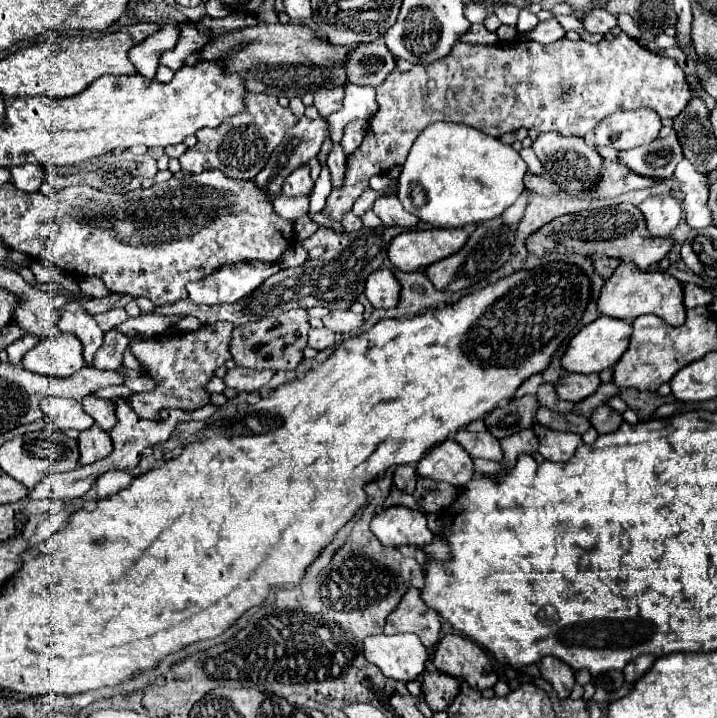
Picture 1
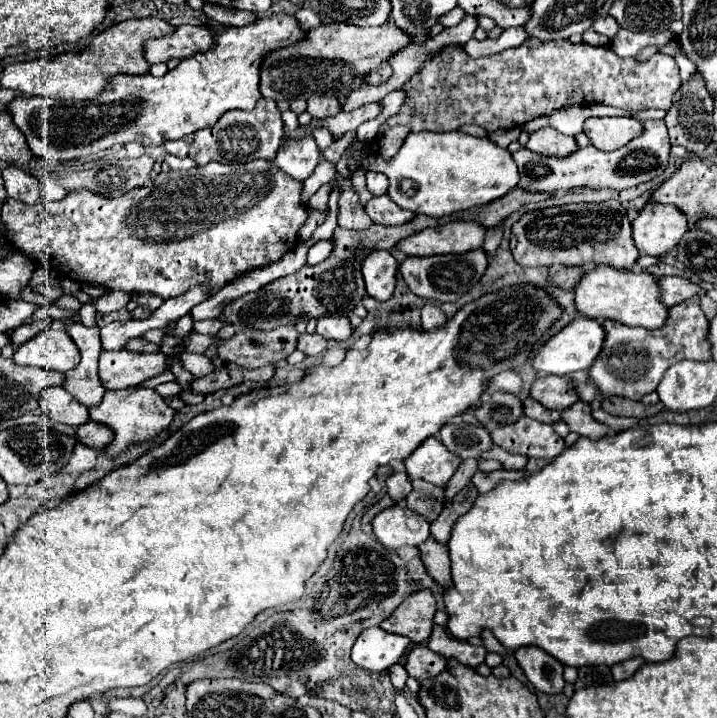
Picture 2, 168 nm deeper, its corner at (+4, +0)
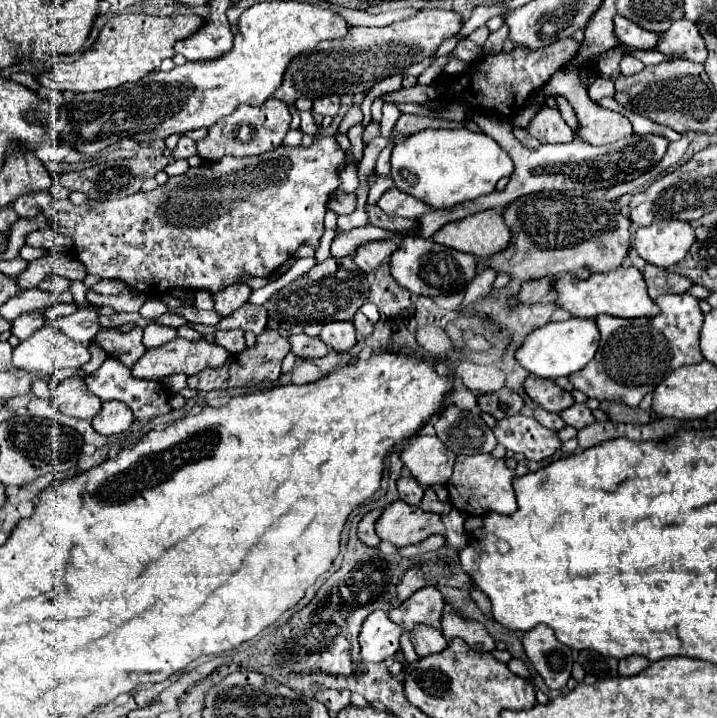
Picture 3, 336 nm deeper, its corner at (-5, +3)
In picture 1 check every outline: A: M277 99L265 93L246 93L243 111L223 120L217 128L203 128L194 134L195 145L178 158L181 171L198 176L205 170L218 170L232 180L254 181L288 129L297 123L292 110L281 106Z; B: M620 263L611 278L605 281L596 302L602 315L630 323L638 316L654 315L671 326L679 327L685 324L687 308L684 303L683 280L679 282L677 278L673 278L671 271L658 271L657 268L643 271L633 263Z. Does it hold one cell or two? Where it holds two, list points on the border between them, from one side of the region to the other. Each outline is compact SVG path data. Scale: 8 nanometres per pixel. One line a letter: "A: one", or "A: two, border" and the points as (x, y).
A: one
B: one

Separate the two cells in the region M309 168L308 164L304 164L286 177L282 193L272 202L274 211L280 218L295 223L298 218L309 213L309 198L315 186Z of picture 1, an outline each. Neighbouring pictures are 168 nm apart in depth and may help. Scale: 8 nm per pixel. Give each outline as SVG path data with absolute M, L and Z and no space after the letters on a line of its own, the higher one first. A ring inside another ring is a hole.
M304 164L286 177L282 185L282 193L287 197L310 196L315 186L309 175L310 166Z
M280 193L272 204L280 218L295 223L298 218L309 213L309 198L310 196L287 197Z

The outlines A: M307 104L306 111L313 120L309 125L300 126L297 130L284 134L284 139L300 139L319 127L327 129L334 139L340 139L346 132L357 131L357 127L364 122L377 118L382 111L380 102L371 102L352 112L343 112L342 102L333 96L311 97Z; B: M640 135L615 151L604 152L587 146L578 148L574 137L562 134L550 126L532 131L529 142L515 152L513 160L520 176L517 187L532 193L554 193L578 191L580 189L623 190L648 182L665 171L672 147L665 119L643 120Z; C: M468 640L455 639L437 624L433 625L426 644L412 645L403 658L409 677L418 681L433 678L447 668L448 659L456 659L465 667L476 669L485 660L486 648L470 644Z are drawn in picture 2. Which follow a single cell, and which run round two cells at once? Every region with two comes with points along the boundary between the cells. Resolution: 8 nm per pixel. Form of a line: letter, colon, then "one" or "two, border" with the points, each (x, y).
A: two, border (341, 111), (327, 118), (313, 119)
B: two, border (526, 148), (543, 155), (553, 155), (556, 157), (571, 154), (578, 149)
C: two, border (426, 644), (437, 654), (447, 659)

